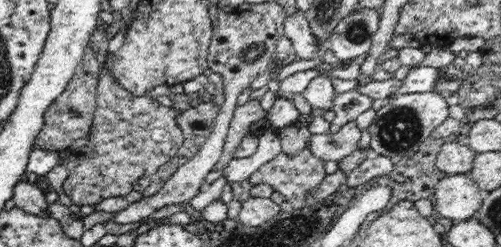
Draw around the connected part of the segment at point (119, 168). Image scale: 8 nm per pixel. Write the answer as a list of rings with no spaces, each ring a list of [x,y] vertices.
[[[97,28],[90,36],[88,45],[97,54],[101,75],[96,93],[96,110],[93,120],[95,131],[90,142],[76,148],[72,159],[66,161],[69,175],[62,183],[62,191],[78,207],[100,204],[111,196],[126,196],[132,185],[144,175],[153,175],[162,164],[175,156],[183,144],[182,131],[174,120],[174,109],[164,107],[152,96],[134,96],[116,83],[105,69],[108,52],[107,34]]]

